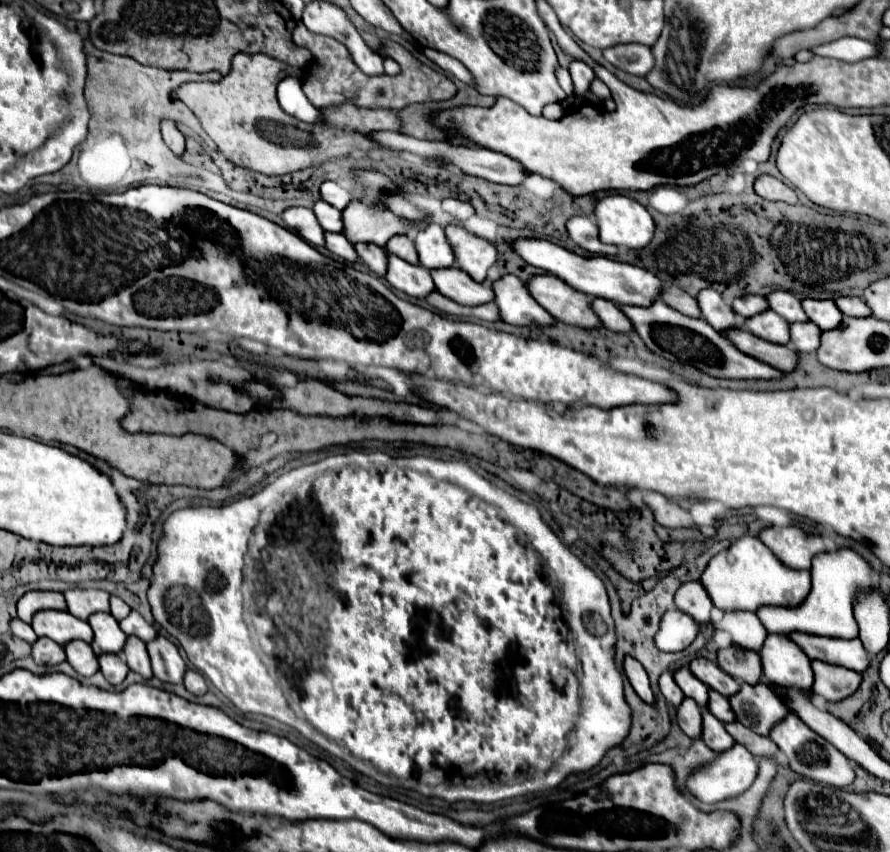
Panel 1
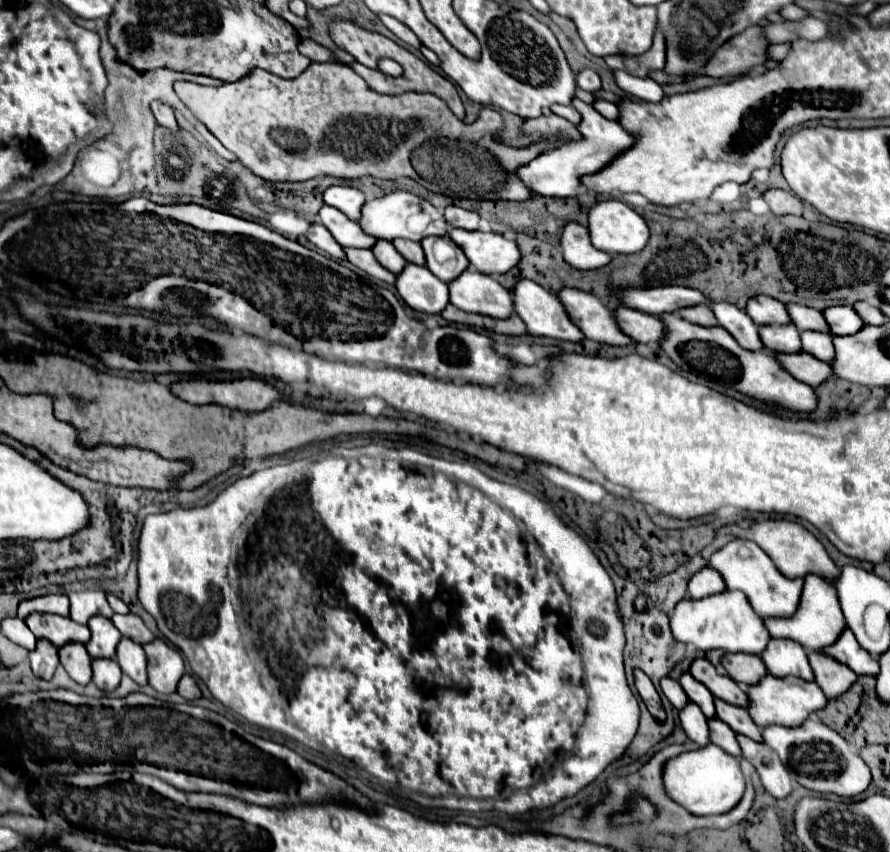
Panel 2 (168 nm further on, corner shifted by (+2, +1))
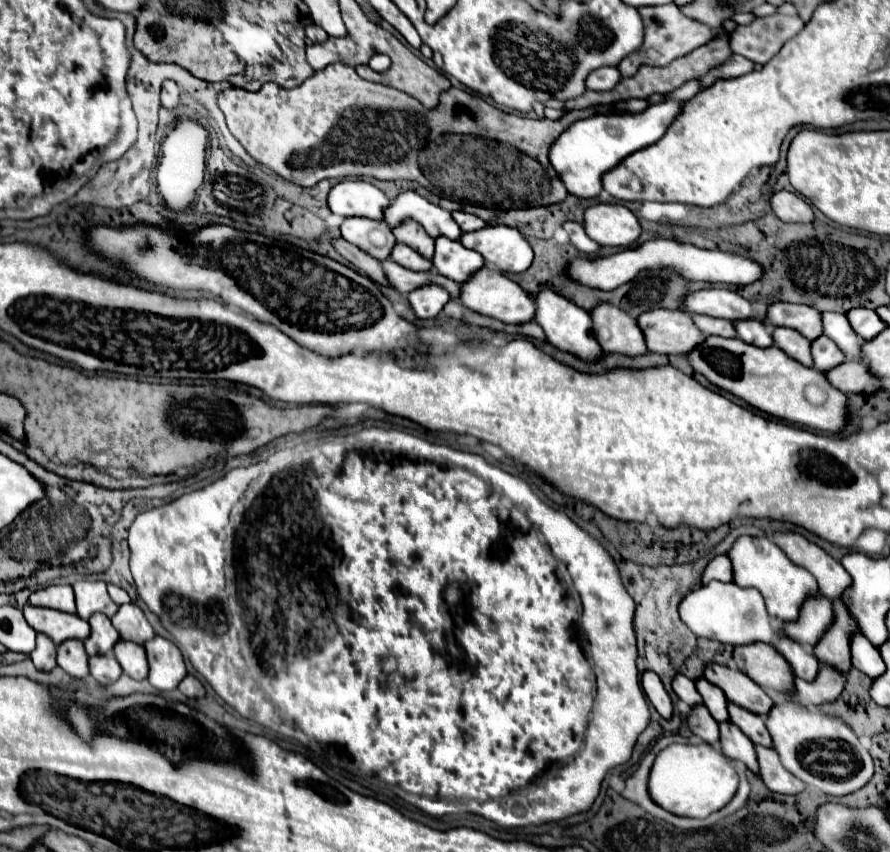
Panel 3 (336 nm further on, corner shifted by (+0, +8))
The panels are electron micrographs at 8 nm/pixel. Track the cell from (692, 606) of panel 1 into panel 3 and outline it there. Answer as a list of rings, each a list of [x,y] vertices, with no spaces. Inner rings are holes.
[[[719,555],[707,565],[703,573],[703,585],[707,585],[709,581],[723,581],[723,583],[733,581],[733,565],[727,555]]]

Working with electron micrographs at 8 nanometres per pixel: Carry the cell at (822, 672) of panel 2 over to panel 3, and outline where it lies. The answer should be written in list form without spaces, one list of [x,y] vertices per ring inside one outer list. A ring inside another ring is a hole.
[[[841,599],[833,601],[833,623],[829,625],[827,633],[819,639],[819,643],[813,647],[817,659],[821,663],[829,663],[835,669],[847,673],[851,669],[851,637],[859,633],[859,625],[855,619],[851,619],[851,613],[847,611],[847,605]]]

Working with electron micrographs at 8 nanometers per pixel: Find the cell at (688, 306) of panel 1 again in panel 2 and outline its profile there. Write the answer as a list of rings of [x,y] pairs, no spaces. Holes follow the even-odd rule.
[[[689,306],[689,308],[681,308],[677,310],[681,318],[699,324],[699,326],[717,326],[717,320],[713,316],[713,312],[709,310],[709,306]]]

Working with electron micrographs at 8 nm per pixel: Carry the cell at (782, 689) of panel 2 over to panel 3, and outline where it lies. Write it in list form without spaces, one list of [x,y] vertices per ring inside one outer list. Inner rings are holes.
[[[821,667],[815,681],[795,679],[795,693],[789,699],[799,701],[801,705],[821,705],[827,701],[835,701],[841,691],[847,675],[839,675],[839,671],[831,671],[831,667]]]

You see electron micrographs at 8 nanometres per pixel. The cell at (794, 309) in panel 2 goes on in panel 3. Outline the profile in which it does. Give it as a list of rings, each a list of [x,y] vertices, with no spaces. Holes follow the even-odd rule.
[[[823,313],[825,335],[837,343],[837,347],[853,359],[861,359],[863,339],[851,329],[851,323],[841,313]]]

